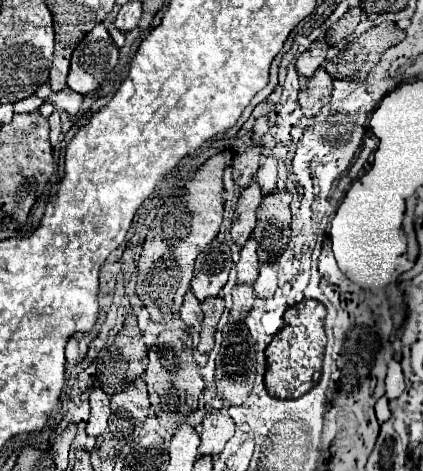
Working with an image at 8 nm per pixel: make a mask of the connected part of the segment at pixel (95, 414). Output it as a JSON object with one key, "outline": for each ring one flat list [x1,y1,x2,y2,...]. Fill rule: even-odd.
{"outline":[[92,388,90,392,90,418,86,422,88,436,100,436,108,428,110,418,110,398,102,388]]}

